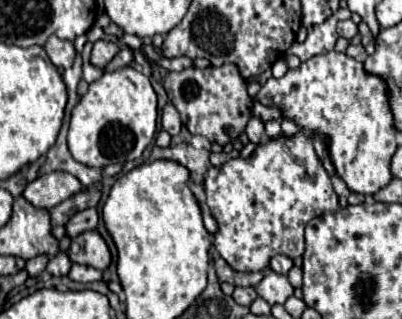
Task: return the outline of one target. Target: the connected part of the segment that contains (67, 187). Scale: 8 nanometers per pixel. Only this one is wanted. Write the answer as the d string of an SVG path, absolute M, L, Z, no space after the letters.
M52 171L52 173L44 173L36 177L34 181L30 181L22 195L34 207L52 209L54 205L72 197L80 189L82 189L82 183L74 175L64 173L64 171Z

